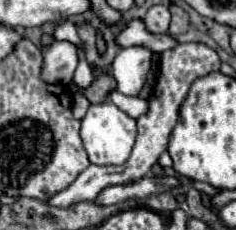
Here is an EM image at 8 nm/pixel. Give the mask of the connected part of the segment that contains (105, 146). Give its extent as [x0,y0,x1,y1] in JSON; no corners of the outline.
[82,101,137,165]

